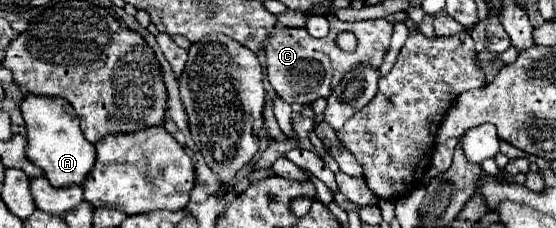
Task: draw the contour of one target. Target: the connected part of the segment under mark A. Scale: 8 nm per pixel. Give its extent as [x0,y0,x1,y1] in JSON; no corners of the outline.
[21,96,95,188]

